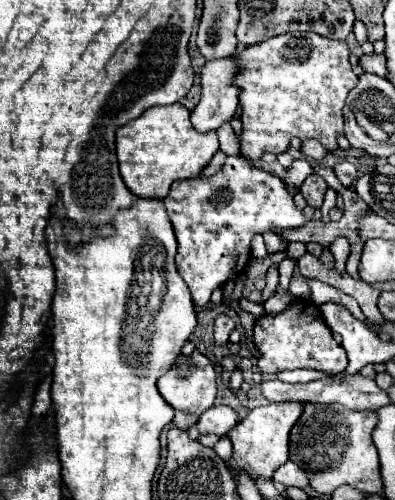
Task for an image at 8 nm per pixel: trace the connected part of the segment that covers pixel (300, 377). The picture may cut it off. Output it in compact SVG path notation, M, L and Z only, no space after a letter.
M297 369L283 371L277 374L277 379L289 384L303 384L324 377L325 374L312 369Z

